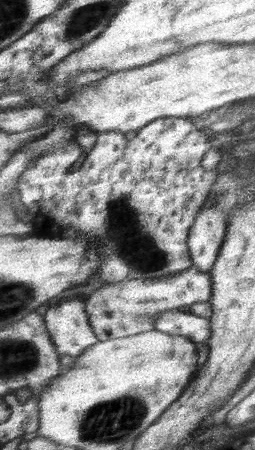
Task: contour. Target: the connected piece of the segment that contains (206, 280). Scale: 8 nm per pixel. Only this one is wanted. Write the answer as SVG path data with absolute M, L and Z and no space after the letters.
M194 267L164 279L134 278L102 285L87 300L87 312L100 341L110 341L154 331L159 315L211 301L214 295L215 277Z

